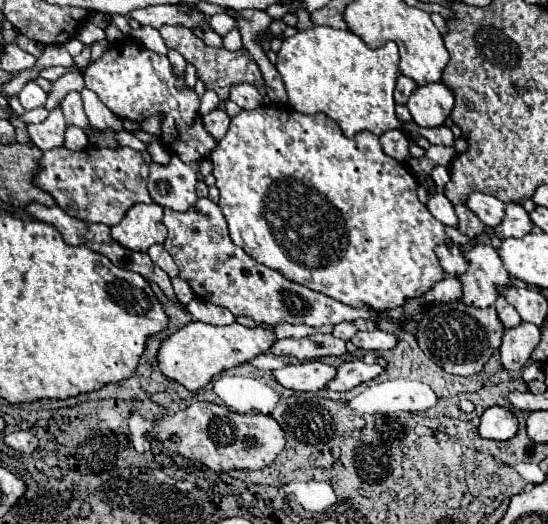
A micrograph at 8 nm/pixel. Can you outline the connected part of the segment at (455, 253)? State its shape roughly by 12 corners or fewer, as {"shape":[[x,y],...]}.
{"shape":[[440,244],[438,260],[446,274],[462,274],[462,246]]}

